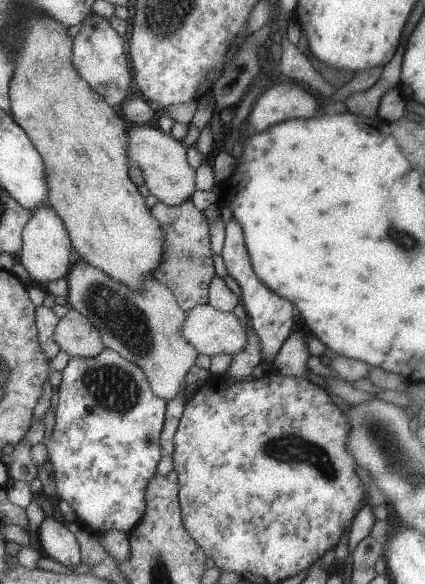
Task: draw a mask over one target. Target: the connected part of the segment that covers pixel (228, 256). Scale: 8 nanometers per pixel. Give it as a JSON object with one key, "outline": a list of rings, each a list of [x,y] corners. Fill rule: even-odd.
{"outline":[[[234,218],[228,222],[224,229],[224,240],[221,253],[219,254],[224,261],[227,274],[230,275],[239,285],[241,294],[241,305],[245,308],[249,326],[257,334],[261,348],[259,349],[261,354],[261,361],[266,361],[271,364],[271,360],[278,352],[280,345],[286,336],[290,334],[292,330],[292,316],[294,316],[294,310],[292,310],[292,303],[288,302],[285,298],[279,297],[275,292],[267,287],[255,275],[255,271],[251,265],[250,253],[247,251],[246,241],[243,237],[243,229],[237,223]]]}

